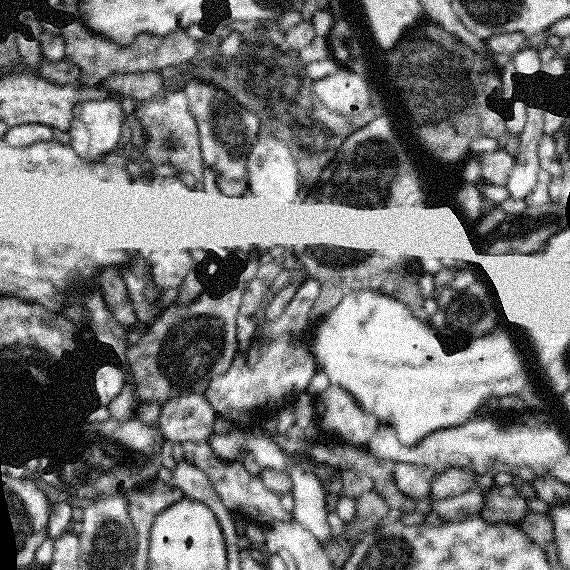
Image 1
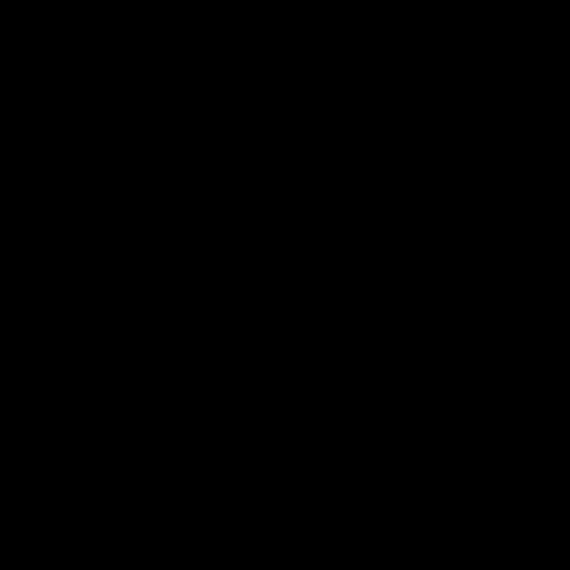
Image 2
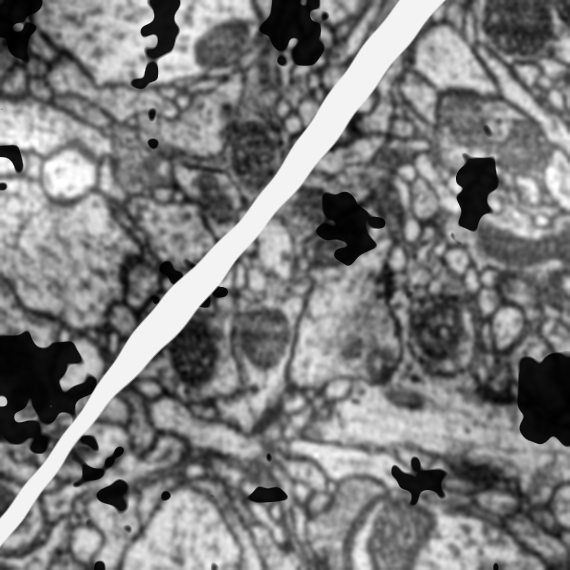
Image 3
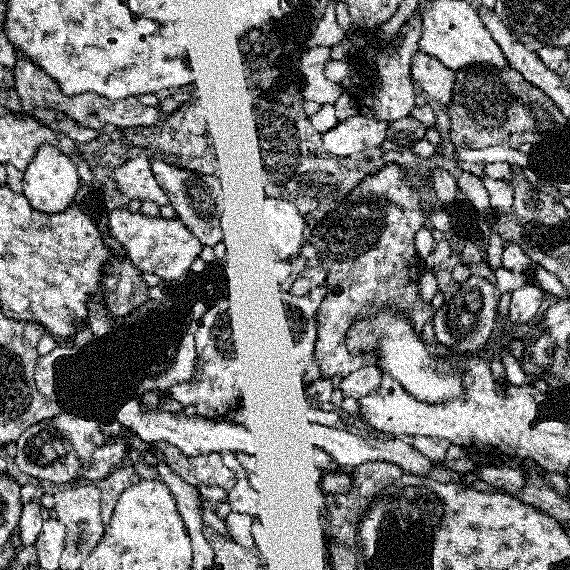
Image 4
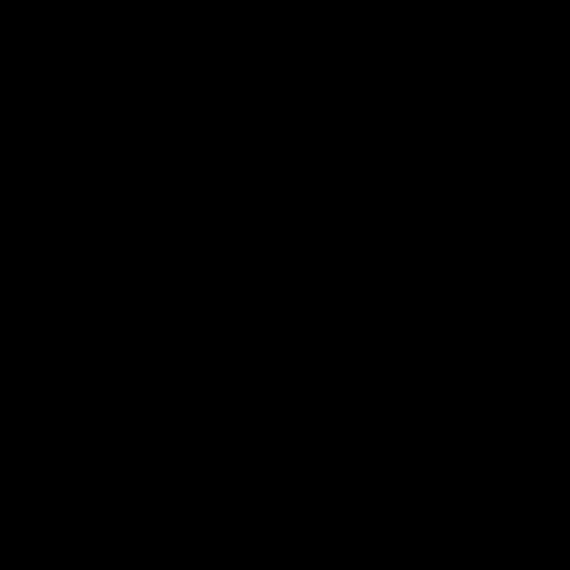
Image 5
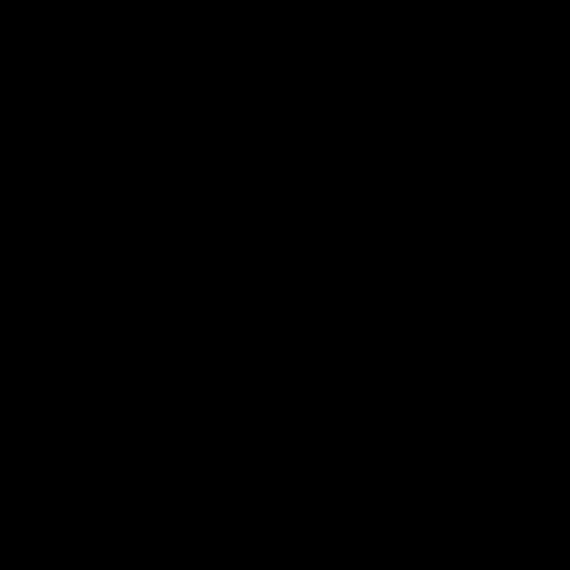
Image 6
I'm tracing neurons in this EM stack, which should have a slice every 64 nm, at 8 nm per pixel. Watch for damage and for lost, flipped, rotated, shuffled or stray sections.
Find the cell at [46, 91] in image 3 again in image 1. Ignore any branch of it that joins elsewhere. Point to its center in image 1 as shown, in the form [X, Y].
[61, 74]

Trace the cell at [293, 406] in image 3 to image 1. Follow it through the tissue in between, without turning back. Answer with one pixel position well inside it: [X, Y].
[304, 411]

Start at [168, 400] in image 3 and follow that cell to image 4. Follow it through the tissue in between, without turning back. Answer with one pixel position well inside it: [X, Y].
[195, 436]

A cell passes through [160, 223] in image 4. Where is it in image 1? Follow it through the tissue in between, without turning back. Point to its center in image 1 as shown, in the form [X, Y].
[172, 263]

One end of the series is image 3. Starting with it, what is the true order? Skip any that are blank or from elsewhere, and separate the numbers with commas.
3, 4, 1

